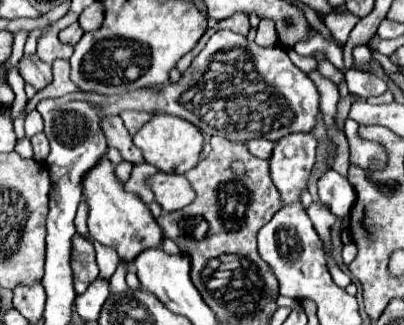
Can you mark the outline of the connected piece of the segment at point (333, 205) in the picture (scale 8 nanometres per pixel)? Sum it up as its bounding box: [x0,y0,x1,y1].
[319,169,357,217]

